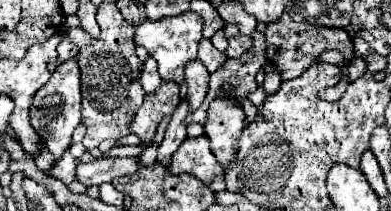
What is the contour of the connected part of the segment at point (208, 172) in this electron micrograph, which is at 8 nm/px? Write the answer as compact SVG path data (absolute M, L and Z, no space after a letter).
M206 135L184 139L170 159L168 173L190 173L206 183L206 187L210 187L214 193L226 189L224 171L210 149L210 139Z

